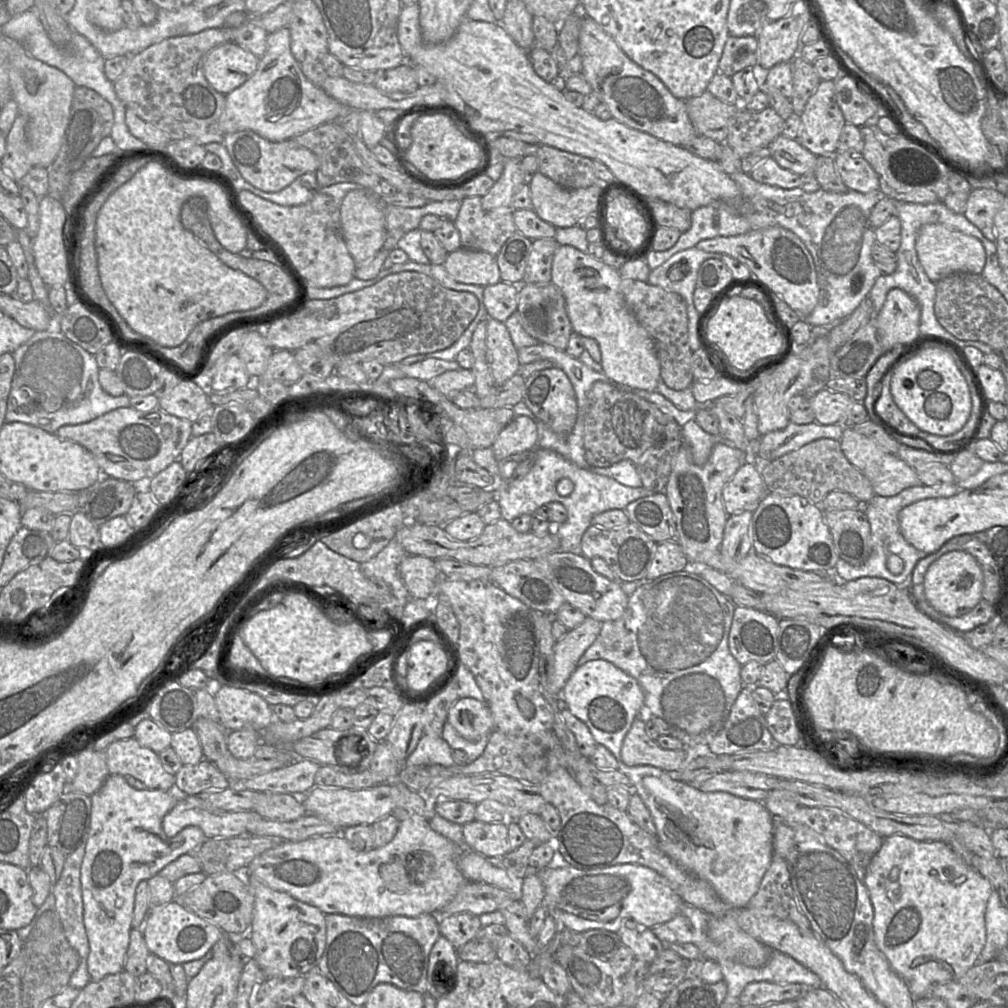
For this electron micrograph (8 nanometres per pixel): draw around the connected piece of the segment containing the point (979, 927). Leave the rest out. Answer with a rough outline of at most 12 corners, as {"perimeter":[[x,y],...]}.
{"perimeter":[[885,838],[863,883],[915,1000],[986,942],[992,885],[950,845]]}

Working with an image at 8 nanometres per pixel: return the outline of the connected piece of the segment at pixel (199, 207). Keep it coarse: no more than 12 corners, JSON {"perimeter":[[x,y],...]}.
{"perimeter":[[189,199],[181,221],[216,255],[223,246],[204,199]]}

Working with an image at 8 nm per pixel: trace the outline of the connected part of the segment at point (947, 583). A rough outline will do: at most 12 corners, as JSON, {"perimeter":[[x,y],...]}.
{"perimeter":[[962,550],[934,561],[924,596],[959,617],[981,600],[983,571]]}

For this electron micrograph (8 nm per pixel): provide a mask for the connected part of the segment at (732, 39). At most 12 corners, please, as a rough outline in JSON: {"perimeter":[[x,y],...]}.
{"perimeter":[[729,36],[718,73],[757,64],[756,36]]}

